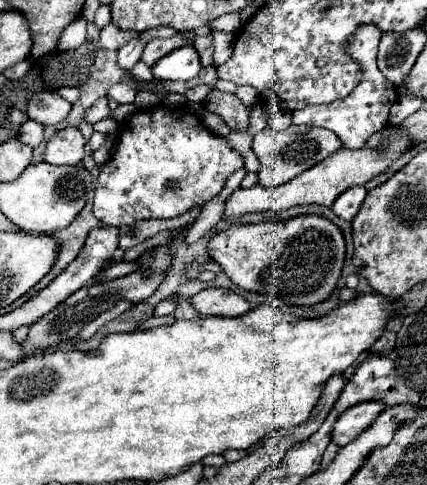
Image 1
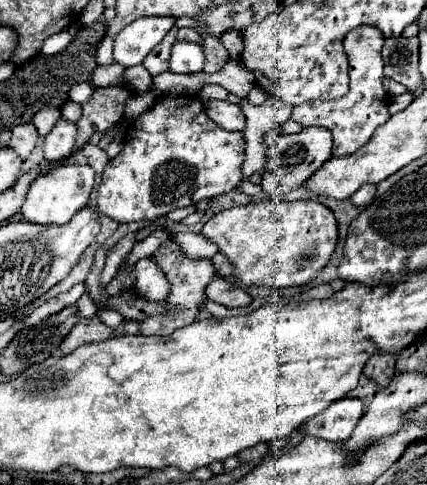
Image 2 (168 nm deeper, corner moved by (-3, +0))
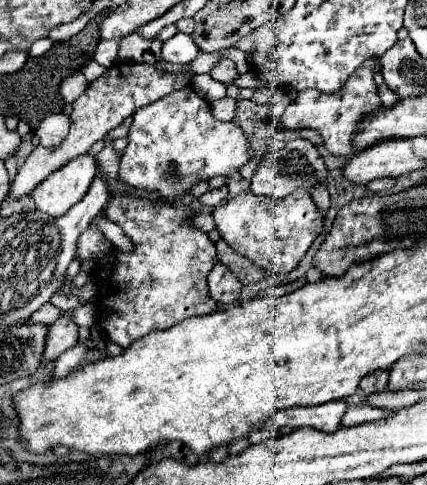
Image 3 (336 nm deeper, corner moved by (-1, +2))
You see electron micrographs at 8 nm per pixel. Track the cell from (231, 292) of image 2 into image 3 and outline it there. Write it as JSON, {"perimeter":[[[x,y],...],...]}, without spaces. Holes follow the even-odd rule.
{"perimeter":[[[217,262],[209,272],[209,292],[219,304],[235,304],[241,294],[241,282],[225,264]]]}

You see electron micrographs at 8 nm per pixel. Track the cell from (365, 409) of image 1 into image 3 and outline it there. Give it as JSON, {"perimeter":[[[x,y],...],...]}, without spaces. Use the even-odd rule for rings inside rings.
{"perimeter":[[[331,400],[329,404],[319,404],[317,408],[289,408],[285,412],[277,412],[277,424],[283,426],[309,426],[323,432],[335,432],[341,424],[341,418],[347,410],[343,400]]]}

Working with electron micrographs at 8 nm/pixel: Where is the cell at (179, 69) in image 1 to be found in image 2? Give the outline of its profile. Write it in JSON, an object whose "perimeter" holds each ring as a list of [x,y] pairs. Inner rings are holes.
{"perimeter":[[[175,42],[169,58],[169,70],[175,74],[191,74],[203,70],[203,48],[191,42]]]}

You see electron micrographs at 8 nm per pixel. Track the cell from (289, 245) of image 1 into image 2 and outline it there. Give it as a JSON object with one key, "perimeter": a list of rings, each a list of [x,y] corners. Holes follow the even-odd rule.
{"perimeter":[[[257,202],[239,208],[229,208],[215,214],[201,232],[207,240],[215,242],[219,252],[229,258],[233,264],[233,274],[245,286],[273,286],[273,288],[287,288],[287,286],[305,286],[315,280],[325,266],[329,264],[335,246],[337,246],[337,222],[333,212],[319,204],[319,202]]]}

